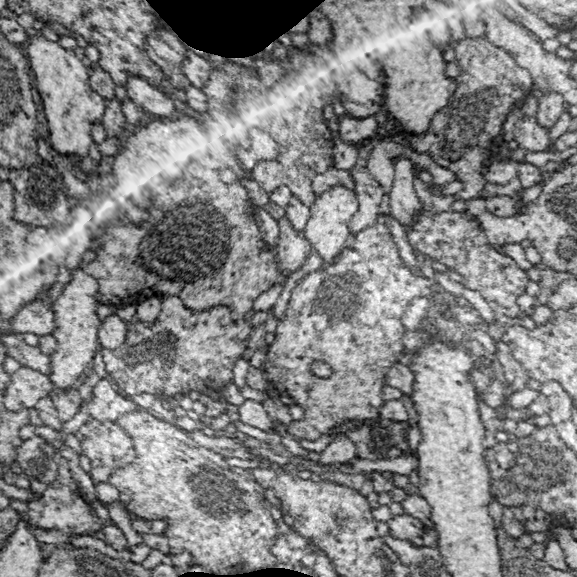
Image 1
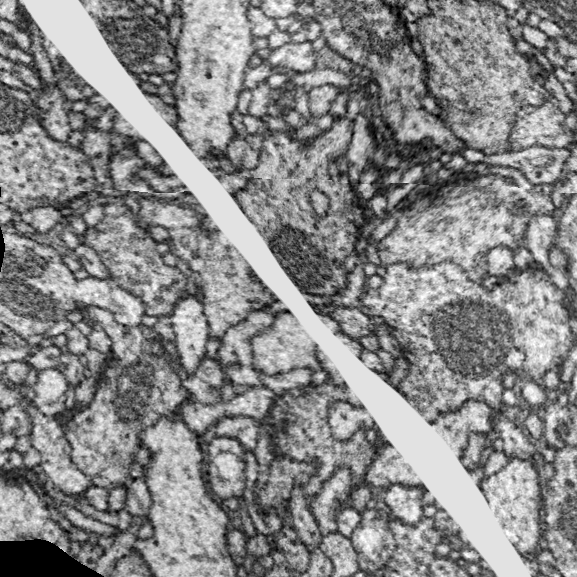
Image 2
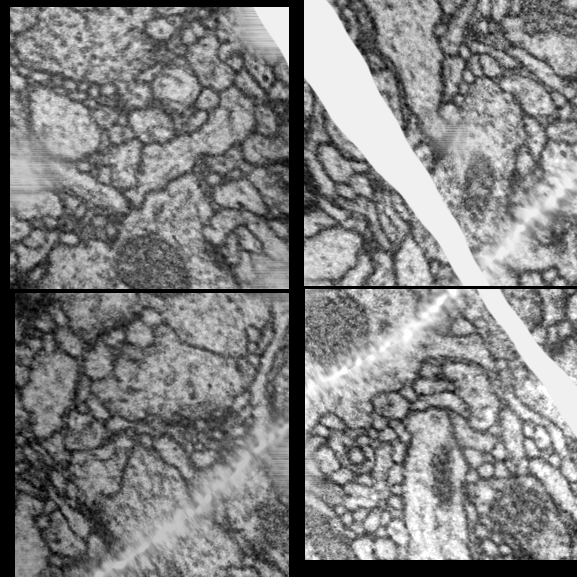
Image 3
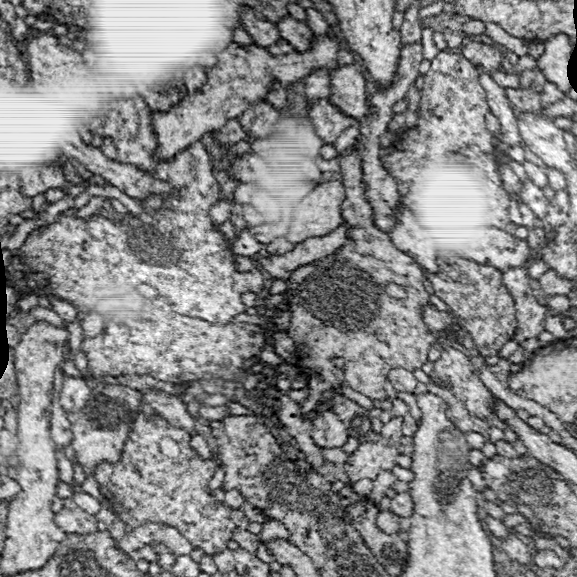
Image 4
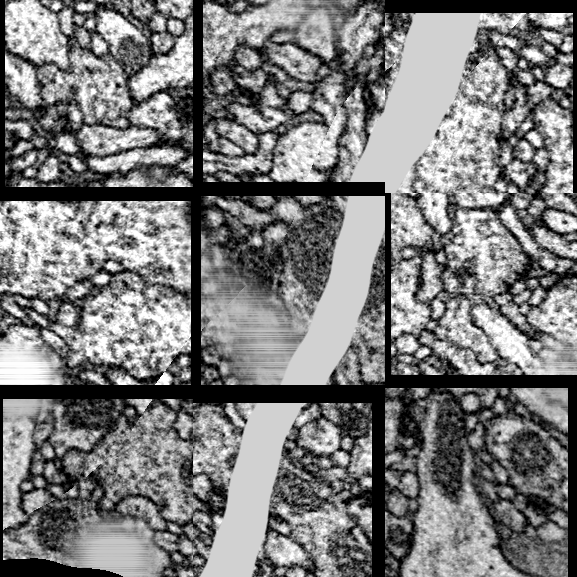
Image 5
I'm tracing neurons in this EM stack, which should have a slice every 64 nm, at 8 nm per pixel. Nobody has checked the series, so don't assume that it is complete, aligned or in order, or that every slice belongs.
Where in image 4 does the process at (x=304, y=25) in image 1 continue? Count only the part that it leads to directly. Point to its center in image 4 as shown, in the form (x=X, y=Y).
(x=292, y=31)

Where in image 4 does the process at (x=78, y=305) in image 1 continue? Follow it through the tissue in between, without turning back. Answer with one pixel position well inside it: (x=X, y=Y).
(x=33, y=536)

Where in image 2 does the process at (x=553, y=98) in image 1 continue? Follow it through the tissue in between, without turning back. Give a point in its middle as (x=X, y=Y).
(x=50, y=388)

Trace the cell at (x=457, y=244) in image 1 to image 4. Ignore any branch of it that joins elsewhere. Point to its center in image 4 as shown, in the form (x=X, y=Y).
(x=475, y=298)

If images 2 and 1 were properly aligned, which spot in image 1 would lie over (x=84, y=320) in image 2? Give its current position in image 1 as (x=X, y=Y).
(x=518, y=194)

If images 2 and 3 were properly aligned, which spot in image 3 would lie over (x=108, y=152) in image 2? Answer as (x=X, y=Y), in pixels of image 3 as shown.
(x=499, y=413)

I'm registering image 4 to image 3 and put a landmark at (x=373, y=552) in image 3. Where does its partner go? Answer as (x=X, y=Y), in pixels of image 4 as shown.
(x=374, y=527)

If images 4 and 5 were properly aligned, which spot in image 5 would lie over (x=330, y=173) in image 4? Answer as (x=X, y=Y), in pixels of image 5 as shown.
(x=310, y=119)

